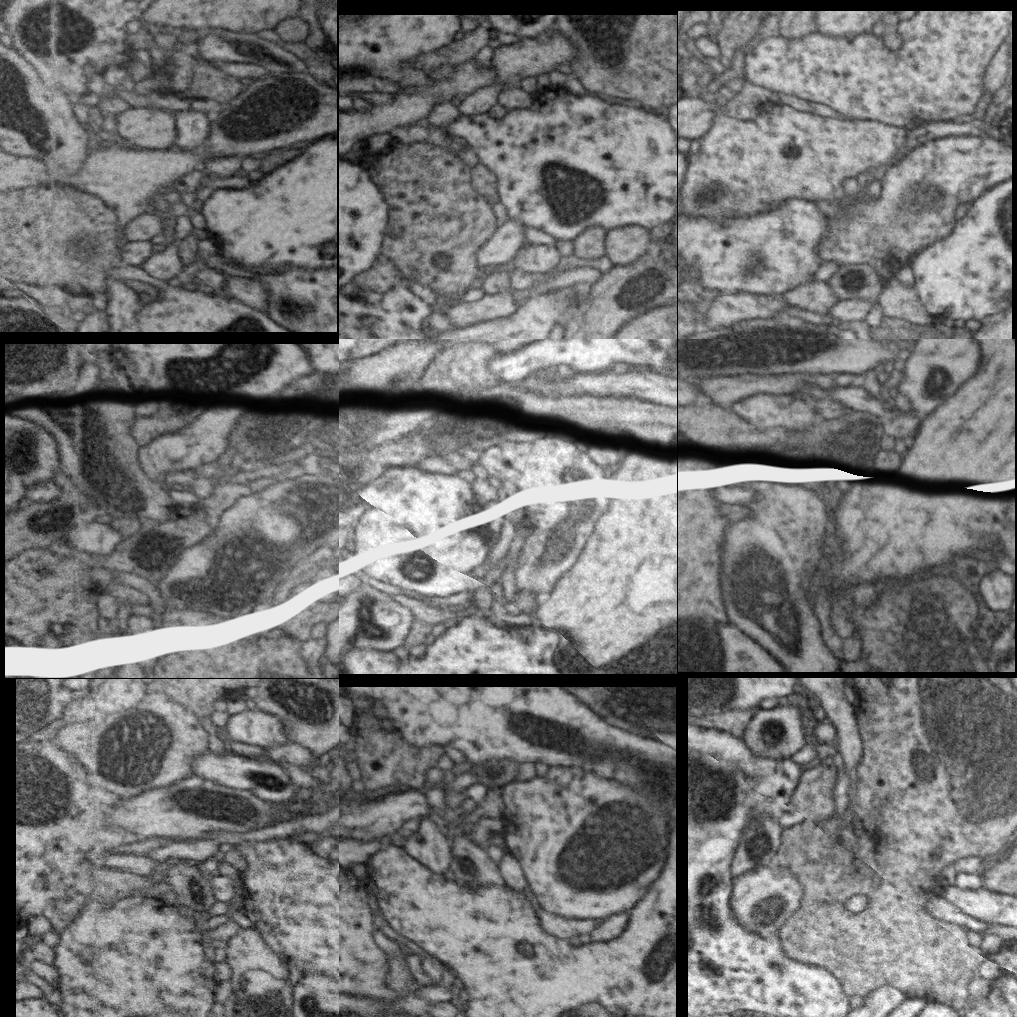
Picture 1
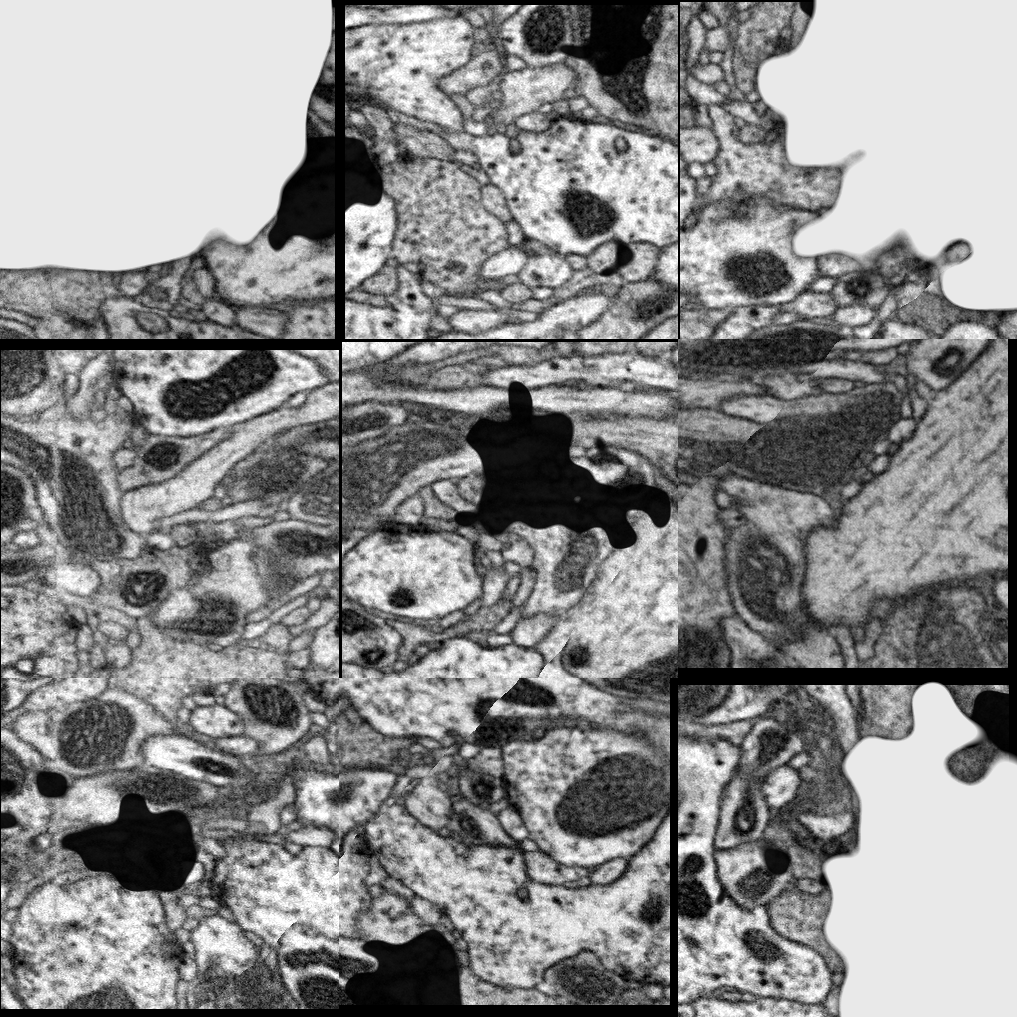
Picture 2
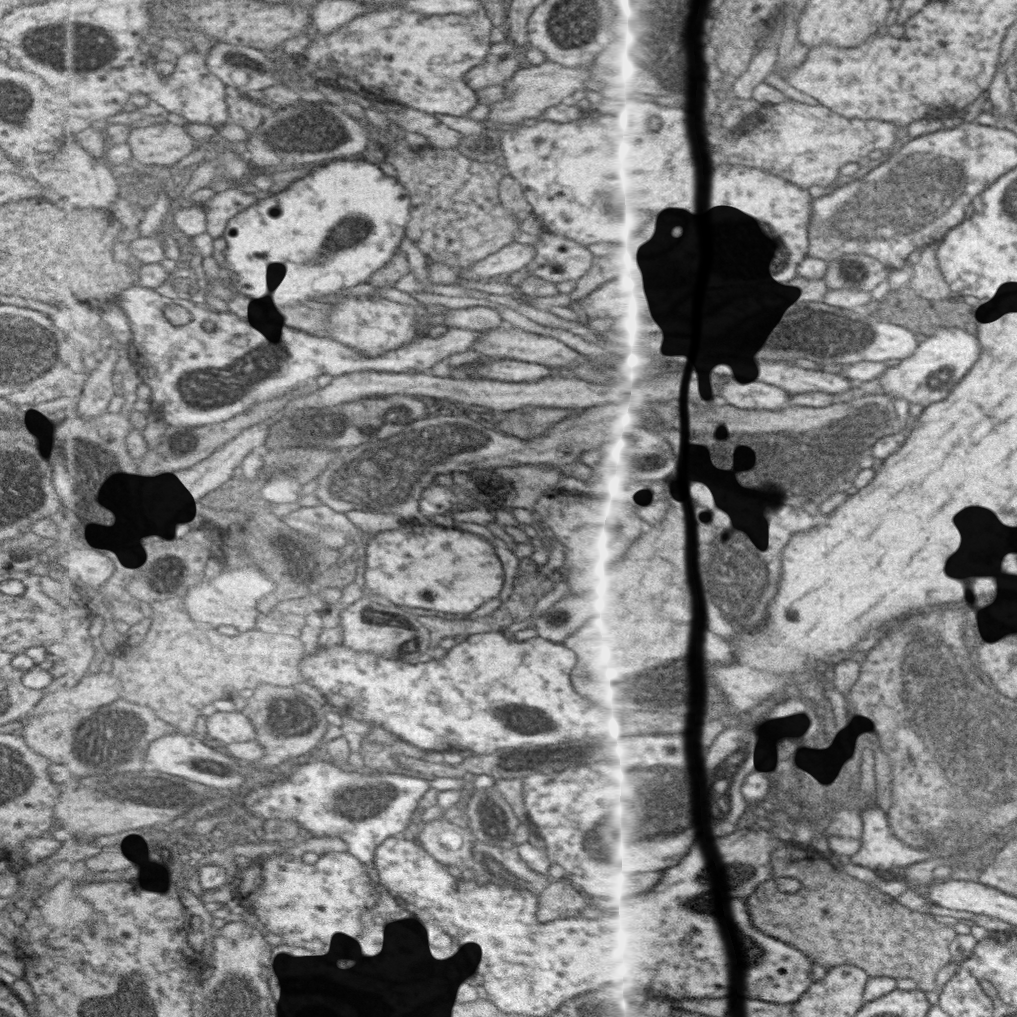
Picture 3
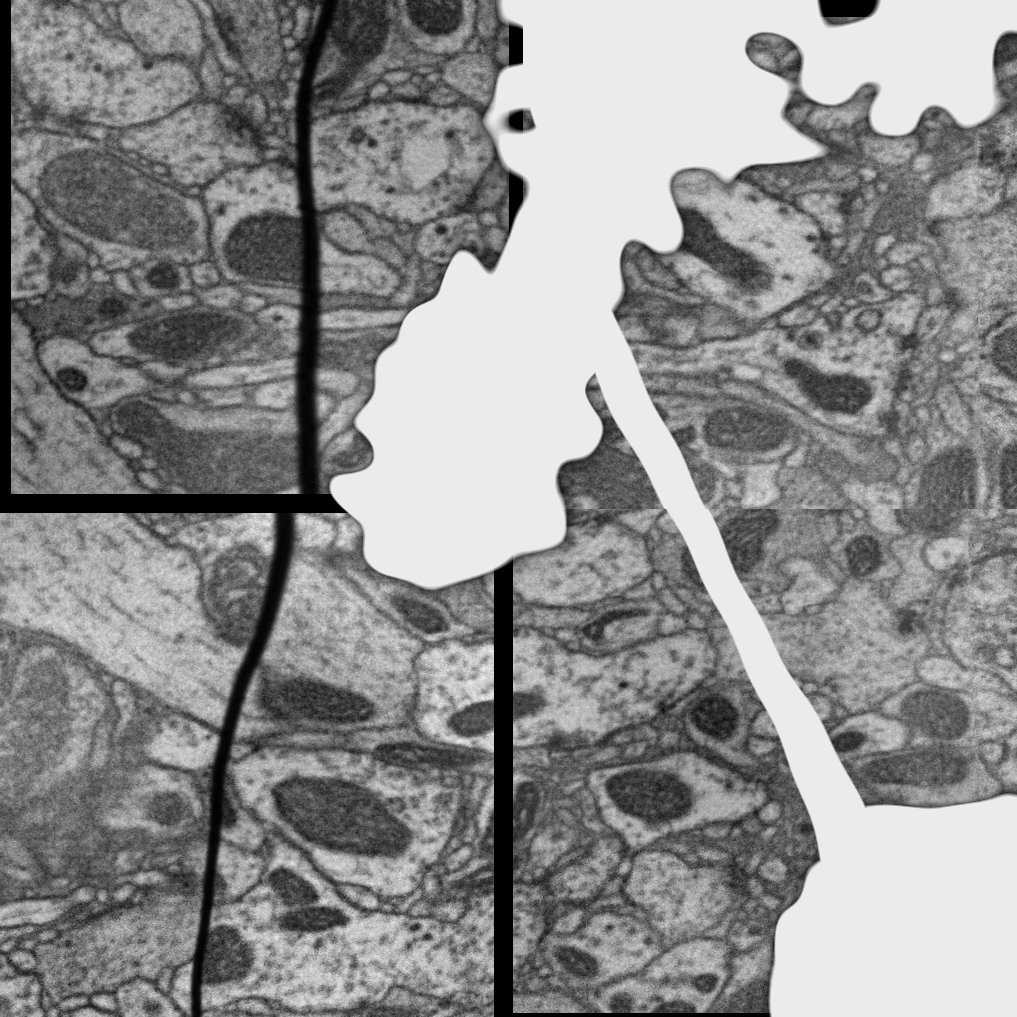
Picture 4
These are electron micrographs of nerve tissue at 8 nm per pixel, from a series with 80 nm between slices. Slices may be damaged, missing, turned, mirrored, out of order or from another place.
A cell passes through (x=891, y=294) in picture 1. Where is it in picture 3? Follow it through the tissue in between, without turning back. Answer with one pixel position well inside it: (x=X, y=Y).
(x=929, y=282)

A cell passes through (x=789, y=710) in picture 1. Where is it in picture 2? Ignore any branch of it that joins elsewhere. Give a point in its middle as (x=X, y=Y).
(x=746, y=818)

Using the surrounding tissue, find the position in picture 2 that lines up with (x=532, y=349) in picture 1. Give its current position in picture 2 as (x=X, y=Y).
(x=539, y=368)

